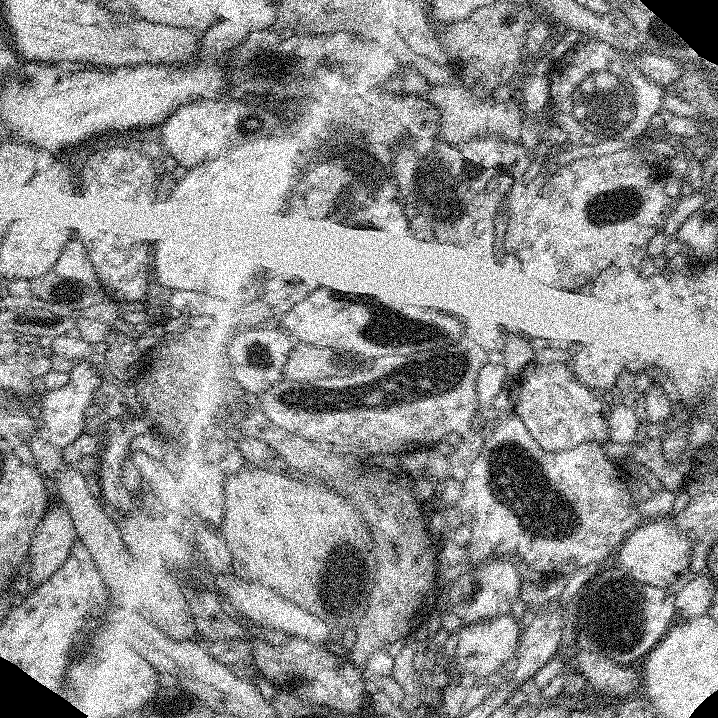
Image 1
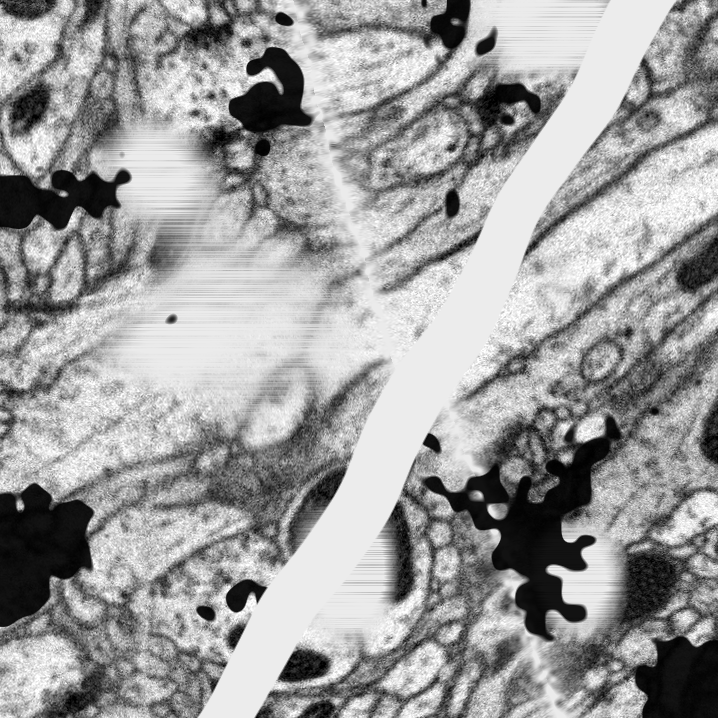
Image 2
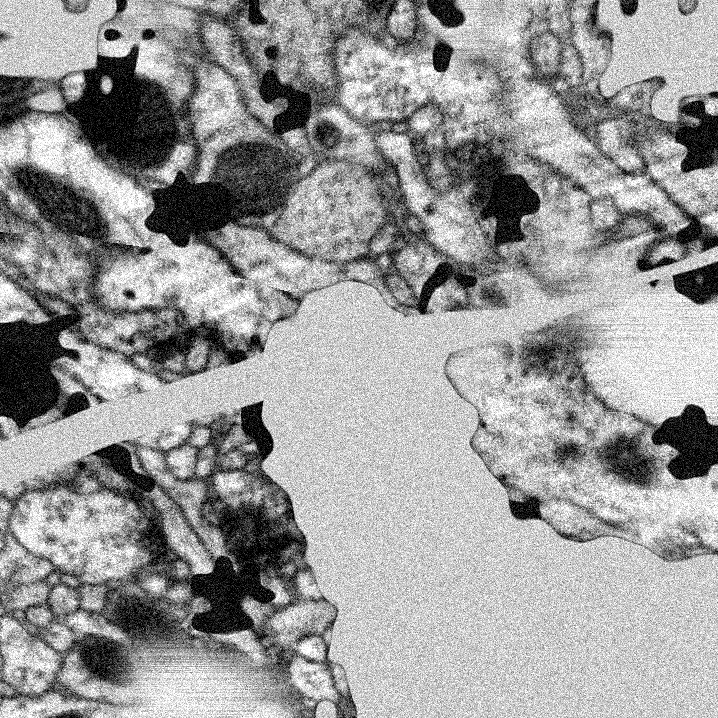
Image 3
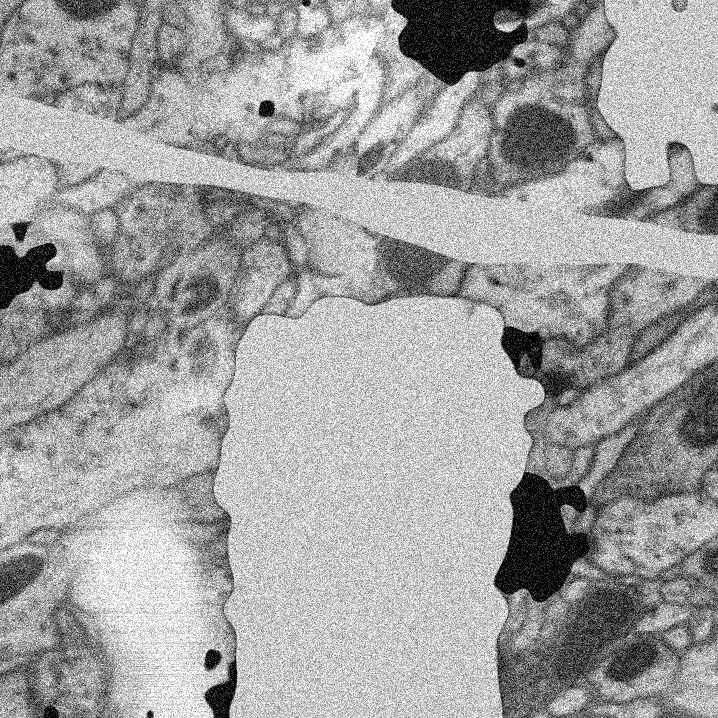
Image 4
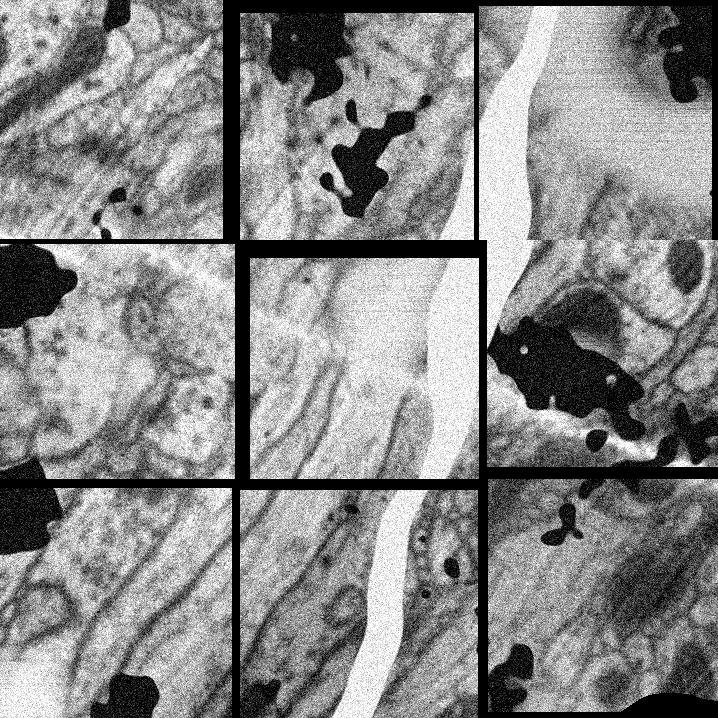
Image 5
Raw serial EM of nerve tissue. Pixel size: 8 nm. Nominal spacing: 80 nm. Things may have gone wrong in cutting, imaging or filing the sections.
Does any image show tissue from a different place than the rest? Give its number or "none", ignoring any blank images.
1

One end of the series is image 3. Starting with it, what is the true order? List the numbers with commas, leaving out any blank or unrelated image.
3, 4, 2, 5

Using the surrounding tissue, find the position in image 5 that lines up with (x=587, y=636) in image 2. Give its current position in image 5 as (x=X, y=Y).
(x=690, y=524)

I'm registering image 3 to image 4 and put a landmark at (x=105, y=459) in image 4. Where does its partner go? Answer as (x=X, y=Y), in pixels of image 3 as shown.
(x=593, y=474)

